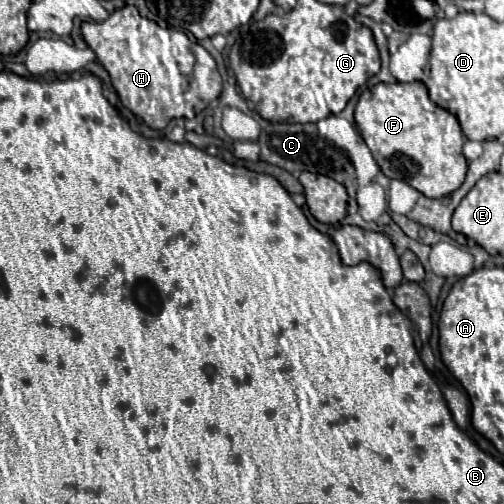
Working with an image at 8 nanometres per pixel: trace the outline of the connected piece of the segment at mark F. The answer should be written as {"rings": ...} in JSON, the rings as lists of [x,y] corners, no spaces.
{"rings":[[[378,83],[366,89],[356,105],[356,127],[390,179],[406,181],[426,197],[444,197],[464,183],[464,133],[452,111],[432,103],[424,83]]]}

